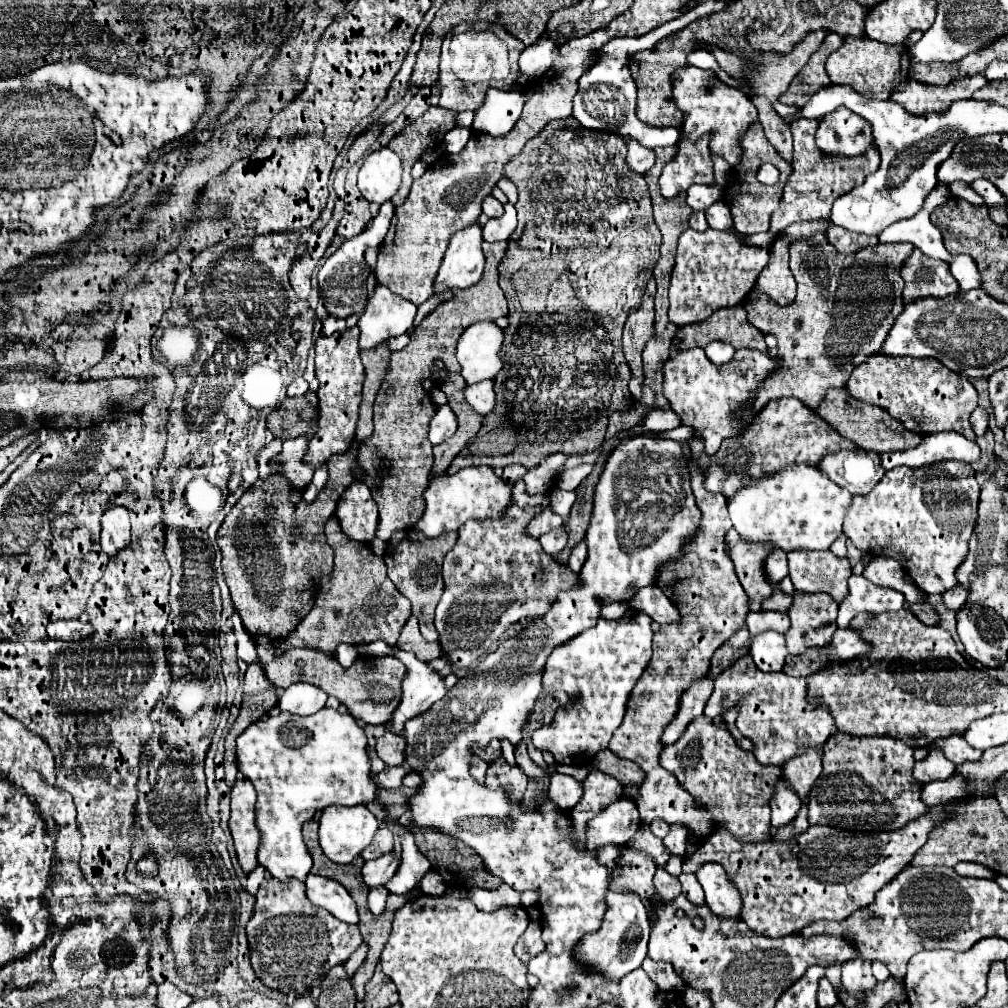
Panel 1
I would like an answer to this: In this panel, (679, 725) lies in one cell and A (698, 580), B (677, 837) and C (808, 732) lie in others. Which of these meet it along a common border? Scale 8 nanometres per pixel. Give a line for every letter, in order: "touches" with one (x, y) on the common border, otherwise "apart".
A: touches (679, 706)
B: apart
C: touches (709, 696)

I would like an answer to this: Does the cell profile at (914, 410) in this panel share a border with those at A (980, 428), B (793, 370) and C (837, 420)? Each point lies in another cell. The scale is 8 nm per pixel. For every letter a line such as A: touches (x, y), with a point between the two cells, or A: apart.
A: touches (971, 424)
B: touches (858, 365)
C: touches (886, 410)

